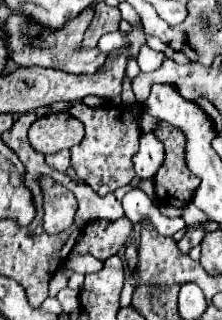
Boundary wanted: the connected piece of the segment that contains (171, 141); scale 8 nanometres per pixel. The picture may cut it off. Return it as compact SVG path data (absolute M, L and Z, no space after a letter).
M160 122L154 134L166 150L164 164L154 176L156 198L160 204L184 208L192 200L192 194L200 182L200 178L186 166L186 136L182 130L174 126L170 128L164 122Z

